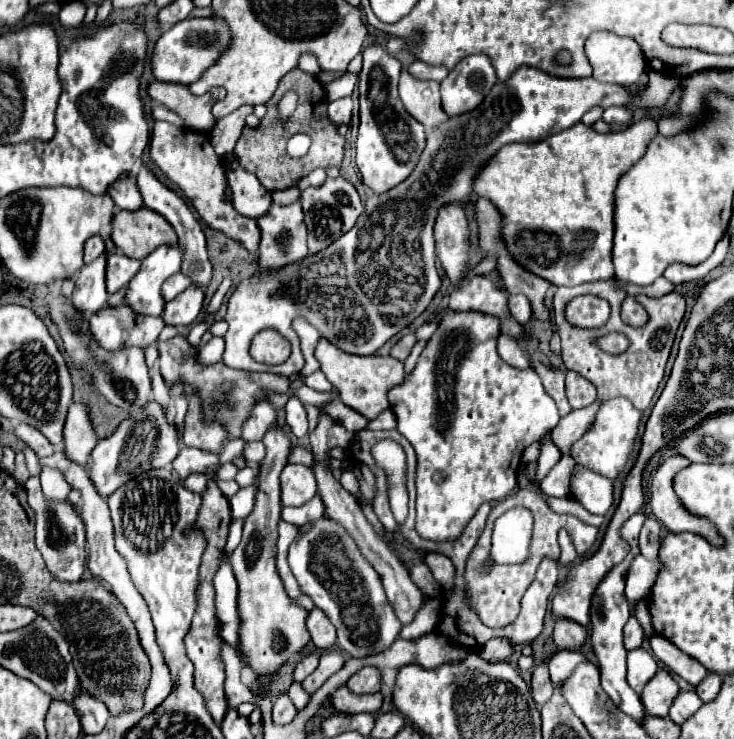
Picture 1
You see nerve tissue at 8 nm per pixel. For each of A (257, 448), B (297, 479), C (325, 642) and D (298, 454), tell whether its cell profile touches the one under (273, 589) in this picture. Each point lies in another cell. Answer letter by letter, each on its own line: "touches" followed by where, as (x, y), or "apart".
A: touches (265, 452)
B: touches (280, 485)
C: touches (306, 627)
D: touches (288, 453)

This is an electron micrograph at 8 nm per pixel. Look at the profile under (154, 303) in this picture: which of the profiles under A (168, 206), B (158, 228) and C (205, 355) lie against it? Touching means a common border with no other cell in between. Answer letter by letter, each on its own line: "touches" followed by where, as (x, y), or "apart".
A: touches (183, 254)
B: touches (157, 247)
C: apart

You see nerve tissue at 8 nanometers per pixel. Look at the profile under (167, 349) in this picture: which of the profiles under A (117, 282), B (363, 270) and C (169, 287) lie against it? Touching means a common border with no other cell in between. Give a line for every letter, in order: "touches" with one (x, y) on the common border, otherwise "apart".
A: apart
B: touches (254, 371)
C: apart

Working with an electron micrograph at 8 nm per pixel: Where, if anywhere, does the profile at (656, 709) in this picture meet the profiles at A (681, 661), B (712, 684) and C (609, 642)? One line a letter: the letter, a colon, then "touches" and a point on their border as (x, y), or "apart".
A: touches (667, 668)
B: apart
C: touches (643, 704)

